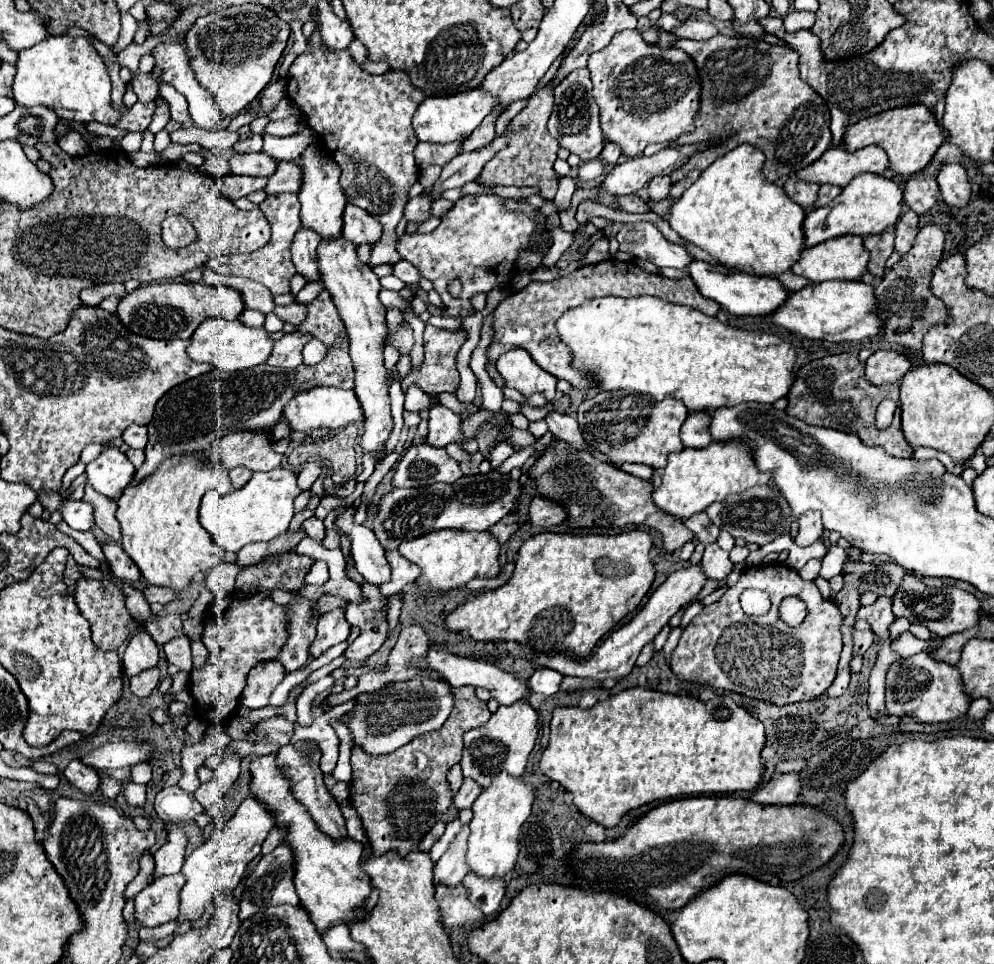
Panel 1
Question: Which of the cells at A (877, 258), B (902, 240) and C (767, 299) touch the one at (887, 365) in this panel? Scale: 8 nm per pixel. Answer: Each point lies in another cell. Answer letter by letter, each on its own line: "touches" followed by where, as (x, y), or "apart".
A: apart
B: apart
C: apart

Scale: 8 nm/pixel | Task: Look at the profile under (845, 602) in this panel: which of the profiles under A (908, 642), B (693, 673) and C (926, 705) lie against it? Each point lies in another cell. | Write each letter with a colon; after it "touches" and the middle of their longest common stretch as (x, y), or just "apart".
A: apart
B: touches (842, 645)
C: apart

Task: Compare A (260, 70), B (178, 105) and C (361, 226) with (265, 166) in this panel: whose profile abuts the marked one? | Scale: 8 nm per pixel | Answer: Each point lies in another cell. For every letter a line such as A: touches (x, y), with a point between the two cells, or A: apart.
A: apart
B: apart
C: apart

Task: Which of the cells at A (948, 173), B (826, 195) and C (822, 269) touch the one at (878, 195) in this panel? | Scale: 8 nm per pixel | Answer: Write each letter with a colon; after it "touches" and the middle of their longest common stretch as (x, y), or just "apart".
A: apart
B: touches (829, 202)
C: touches (835, 237)

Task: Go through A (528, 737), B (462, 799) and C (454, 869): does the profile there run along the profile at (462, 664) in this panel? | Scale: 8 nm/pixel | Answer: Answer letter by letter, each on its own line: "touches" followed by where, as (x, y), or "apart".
A: touches (514, 701)
B: apart
C: apart

